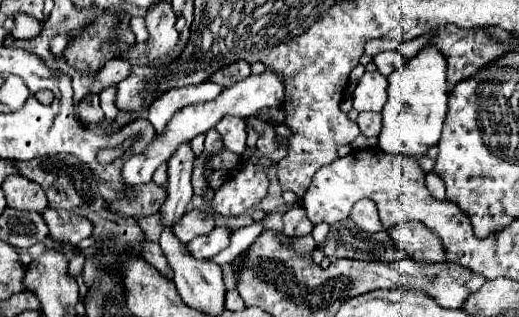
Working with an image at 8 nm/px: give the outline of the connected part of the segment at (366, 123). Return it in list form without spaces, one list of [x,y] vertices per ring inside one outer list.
[[[361,112],[357,118],[361,134],[365,136],[379,136],[381,132],[381,114],[379,112]]]

